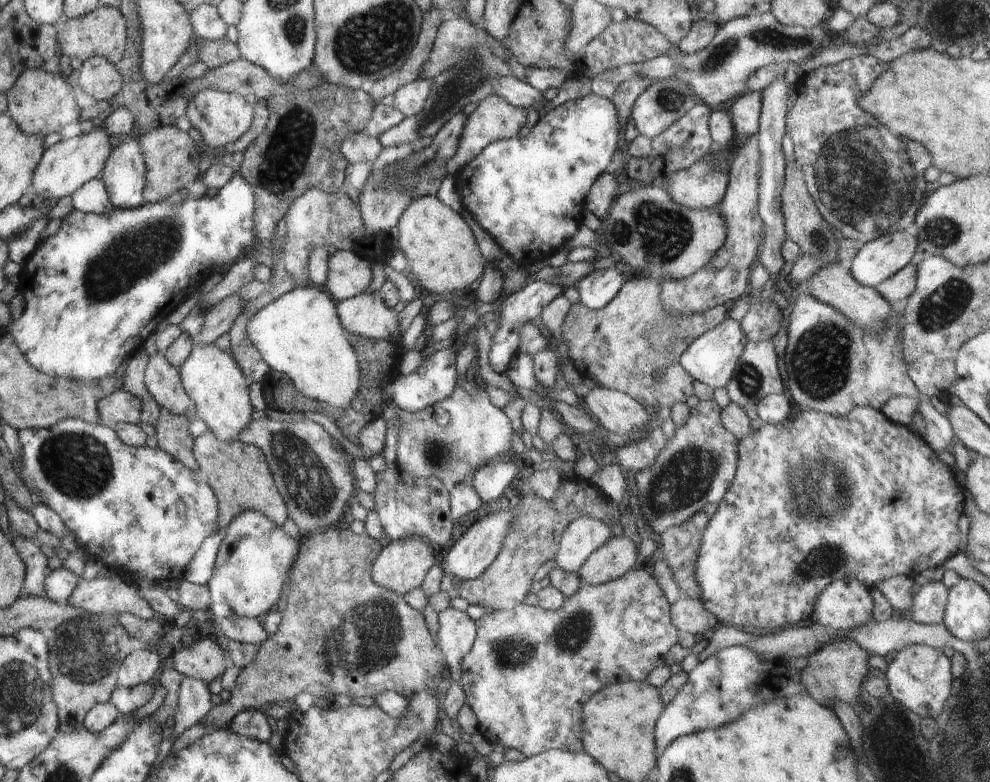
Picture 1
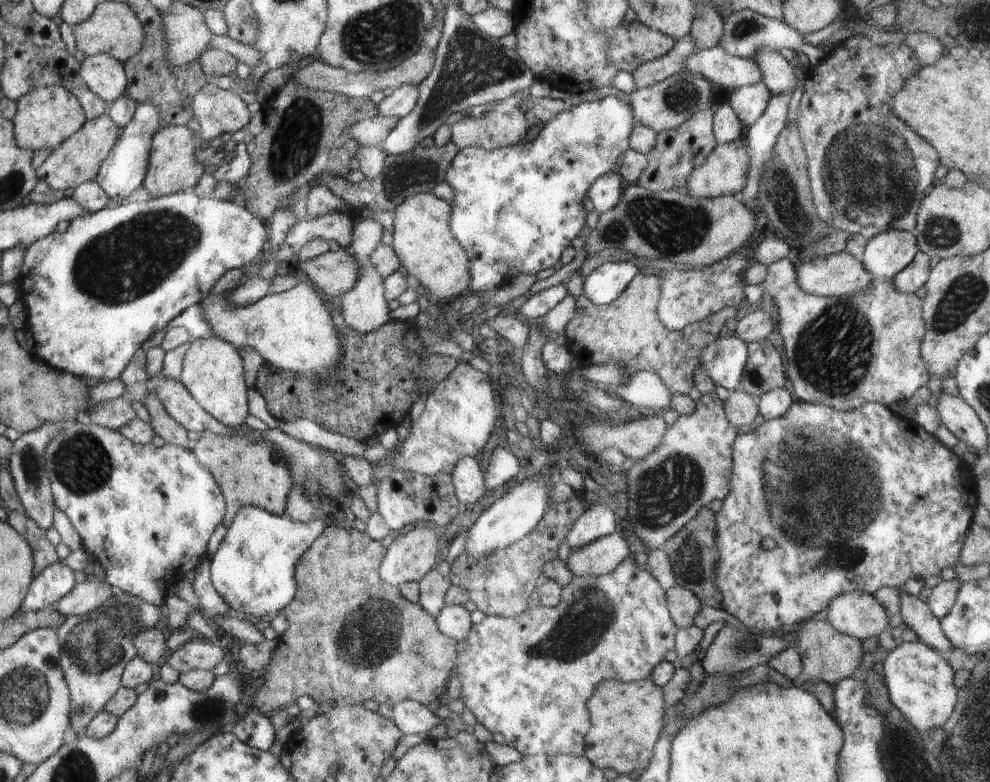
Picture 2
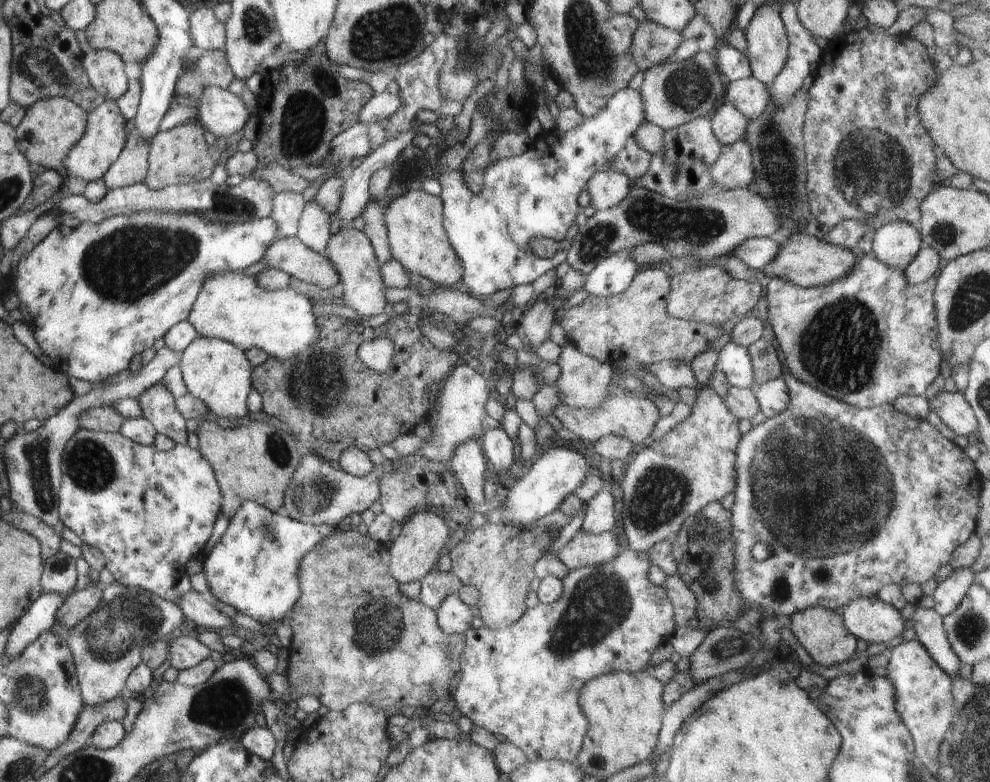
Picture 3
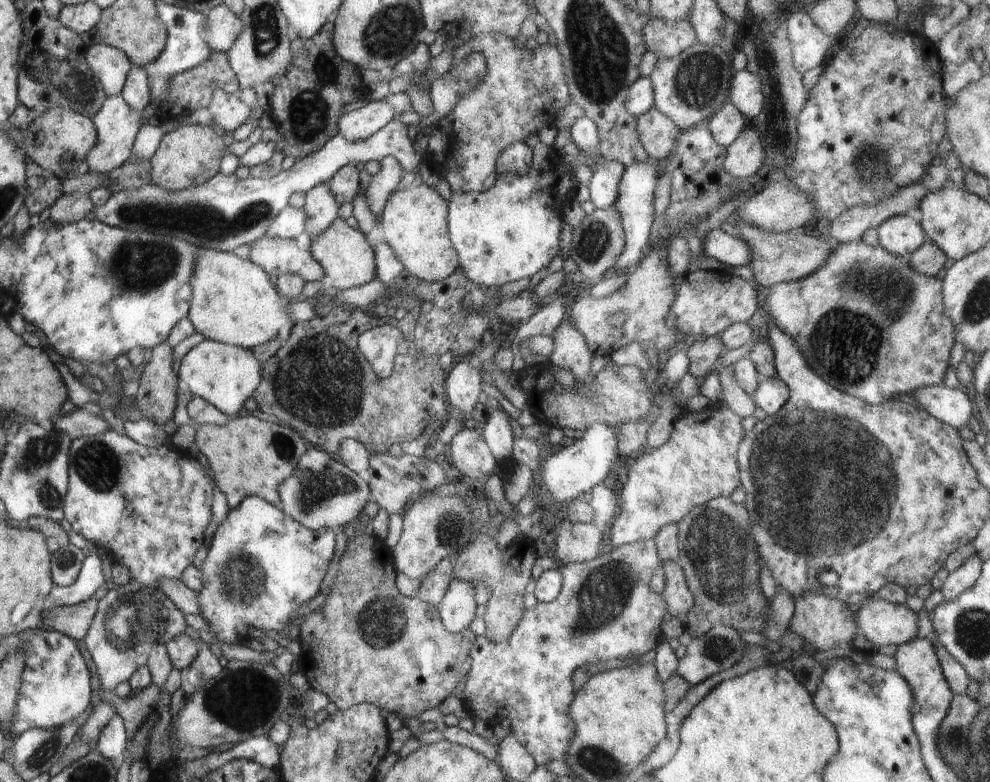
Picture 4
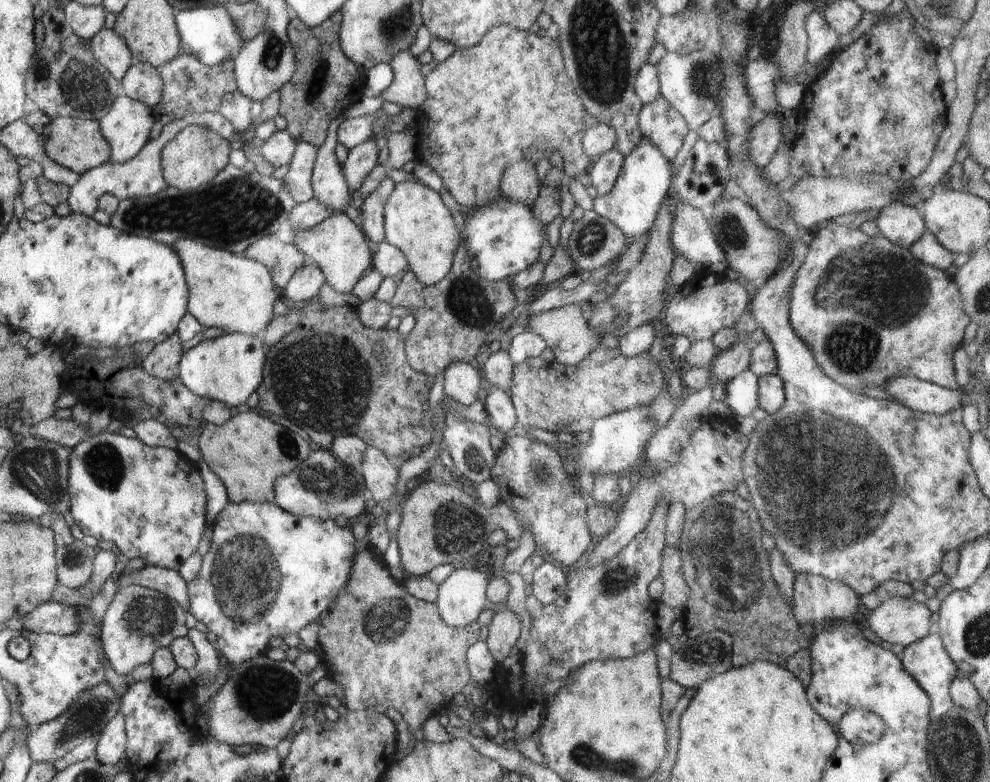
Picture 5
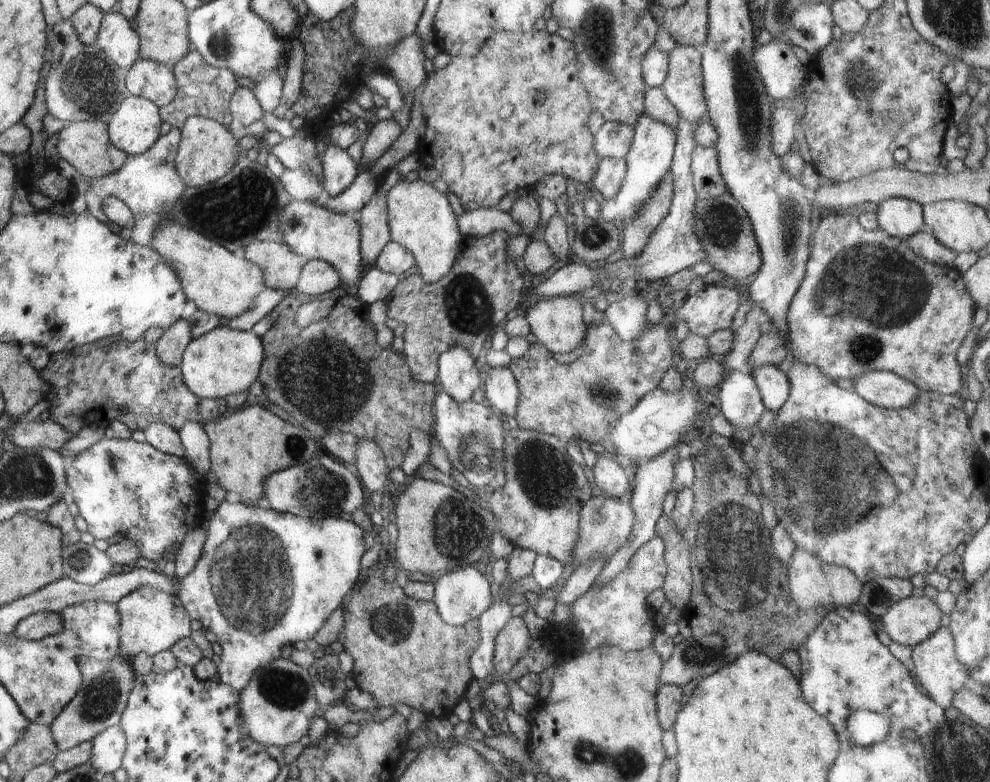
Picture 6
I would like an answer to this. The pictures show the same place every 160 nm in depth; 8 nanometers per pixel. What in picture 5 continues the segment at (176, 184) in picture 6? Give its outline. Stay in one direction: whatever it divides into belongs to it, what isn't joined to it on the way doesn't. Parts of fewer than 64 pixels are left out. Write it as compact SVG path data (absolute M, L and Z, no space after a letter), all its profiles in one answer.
M206 111L203 113L192 113L182 116L171 123L166 123L161 134L146 144L144 148L135 156L134 159L123 163L114 163L110 160L100 167L86 171L80 175L76 184L69 188L67 202L72 209L72 213L82 213L87 217L92 217L94 212L99 209L99 198L102 195L109 194L115 196L119 201L124 199L142 198L157 195L163 188L168 187L163 177L163 168L161 165L162 149L180 132L185 126L197 124L207 129L212 129L220 136L227 137L228 140L238 139L241 135L228 122L222 113Z

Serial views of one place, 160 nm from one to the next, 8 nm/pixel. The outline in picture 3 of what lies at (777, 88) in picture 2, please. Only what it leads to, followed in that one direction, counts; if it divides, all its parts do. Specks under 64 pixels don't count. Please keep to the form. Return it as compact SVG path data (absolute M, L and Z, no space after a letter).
M780 2L761 4L746 27L747 57L751 66L752 76L765 85L772 83L776 75L784 68L789 52L788 35L781 19Z

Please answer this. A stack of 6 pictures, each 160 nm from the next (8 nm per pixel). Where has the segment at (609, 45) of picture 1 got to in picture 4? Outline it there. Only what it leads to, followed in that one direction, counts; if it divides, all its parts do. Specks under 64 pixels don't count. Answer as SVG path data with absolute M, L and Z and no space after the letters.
M653 17L644 25L643 41L647 46L647 50L658 54L659 58L675 57L683 50L690 48L694 43L698 42L695 28L687 18L670 22L656 17Z

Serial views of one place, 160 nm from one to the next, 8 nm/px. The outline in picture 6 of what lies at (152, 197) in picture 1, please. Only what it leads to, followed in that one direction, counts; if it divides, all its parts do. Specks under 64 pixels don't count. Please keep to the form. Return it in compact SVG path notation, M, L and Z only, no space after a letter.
M192 116L186 120L180 132L174 168L186 187L200 187L223 179L238 163L240 144L232 136L229 129L219 122L200 116Z

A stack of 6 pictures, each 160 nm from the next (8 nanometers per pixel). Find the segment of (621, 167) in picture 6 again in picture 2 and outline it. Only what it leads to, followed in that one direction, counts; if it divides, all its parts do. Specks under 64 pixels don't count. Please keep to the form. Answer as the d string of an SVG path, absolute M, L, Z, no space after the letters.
M615 169L600 175L588 189L587 196L592 200L594 210L602 214L618 204L624 187L623 178Z

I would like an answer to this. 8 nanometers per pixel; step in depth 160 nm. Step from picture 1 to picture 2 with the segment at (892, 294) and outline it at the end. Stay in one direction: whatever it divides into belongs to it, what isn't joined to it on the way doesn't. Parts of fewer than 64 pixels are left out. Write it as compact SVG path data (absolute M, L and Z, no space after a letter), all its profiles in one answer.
M920 250L914 260L893 276L893 285L897 291L906 294L921 293L930 274L930 257Z

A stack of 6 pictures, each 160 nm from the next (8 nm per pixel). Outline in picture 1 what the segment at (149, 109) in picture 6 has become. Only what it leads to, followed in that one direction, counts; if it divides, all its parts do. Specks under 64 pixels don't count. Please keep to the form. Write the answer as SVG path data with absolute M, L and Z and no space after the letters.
M95 127L87 133L50 145L33 176L33 194L40 195L43 199L74 195L84 183L100 177L114 147L115 142L103 127Z

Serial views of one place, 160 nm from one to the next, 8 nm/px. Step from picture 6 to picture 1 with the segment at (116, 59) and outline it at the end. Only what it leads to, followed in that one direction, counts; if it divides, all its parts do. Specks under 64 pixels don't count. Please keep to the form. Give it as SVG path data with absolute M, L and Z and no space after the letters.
M98 55L82 63L76 73L76 83L99 102L107 102L123 90L123 77L119 69Z

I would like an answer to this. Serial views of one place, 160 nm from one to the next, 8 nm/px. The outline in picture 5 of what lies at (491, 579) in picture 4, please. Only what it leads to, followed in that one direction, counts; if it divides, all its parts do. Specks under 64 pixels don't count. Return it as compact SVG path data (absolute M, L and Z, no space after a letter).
M507 606L500 612L495 612L492 622L484 628L483 639L498 664L510 654L522 632L520 628L519 616Z

